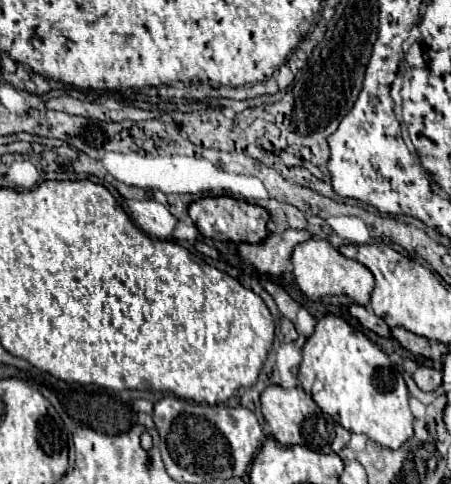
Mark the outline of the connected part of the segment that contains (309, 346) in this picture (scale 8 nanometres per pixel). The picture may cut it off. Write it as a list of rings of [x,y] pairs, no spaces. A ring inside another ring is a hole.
[[[324,315],[316,323],[314,333],[306,339],[306,345],[302,349],[302,363],[300,363],[298,379],[304,387],[304,391],[314,397],[318,407],[352,433],[364,433],[366,437],[370,437],[372,441],[376,441],[388,449],[398,449],[414,433],[412,431],[414,417],[408,407],[408,389],[406,389],[402,375],[394,375],[388,355],[378,345],[374,345],[364,333],[352,329],[340,317]],[[316,381],[322,383],[322,389],[314,387]]]

